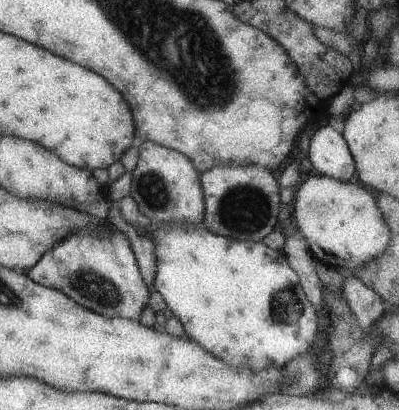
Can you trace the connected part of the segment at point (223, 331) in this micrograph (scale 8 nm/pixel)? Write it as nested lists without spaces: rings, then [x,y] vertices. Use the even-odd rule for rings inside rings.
[[[177,223],[179,226],[176,228],[168,228],[168,230],[156,230],[153,233],[154,243],[154,256],[155,256],[155,275],[151,284],[151,290],[159,292],[170,309],[172,316],[176,317],[182,328],[186,338],[190,338],[192,342],[200,344],[206,352],[212,352],[212,356],[216,356],[218,360],[222,360],[224,364],[228,366],[234,366],[238,369],[248,369],[250,372],[258,372],[268,367],[274,367],[280,369],[289,360],[302,354],[306,354],[306,350],[311,346],[317,337],[317,330],[319,328],[319,322],[315,308],[310,304],[307,296],[302,290],[299,283],[298,275],[290,268],[285,254],[282,251],[272,250],[266,247],[260,241],[258,242],[236,242],[236,240],[228,240],[228,238],[222,238],[220,235],[214,236],[204,226],[200,225],[200,228],[196,226],[190,226],[186,223]]]

